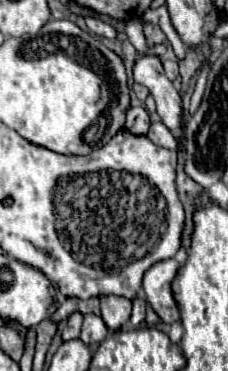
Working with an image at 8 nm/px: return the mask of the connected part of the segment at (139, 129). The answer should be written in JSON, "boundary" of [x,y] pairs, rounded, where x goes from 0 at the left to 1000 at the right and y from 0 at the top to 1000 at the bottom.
{"boundary":[[[605,291],[596,305],[605,313],[566,313],[557,302],[544,345],[588,364],[640,364],[662,337],[658,315],[632,291]]]}

